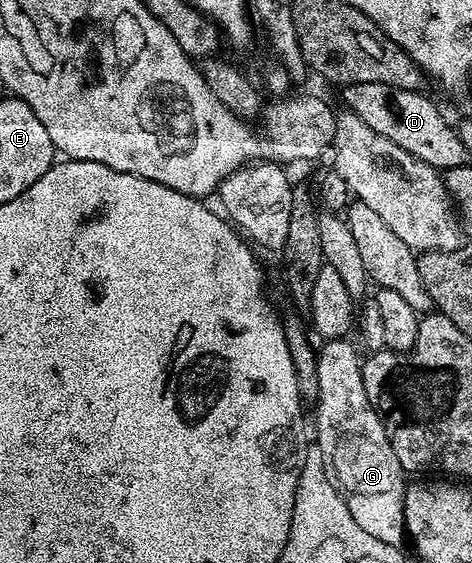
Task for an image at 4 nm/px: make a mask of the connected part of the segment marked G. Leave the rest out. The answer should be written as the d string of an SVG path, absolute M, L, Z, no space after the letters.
M350 339L326 340L318 349L318 394L315 446L321 450L322 465L333 488L349 507L353 520L387 545L400 547L406 539L404 498L407 473L389 442L383 420L365 391L362 359Z

